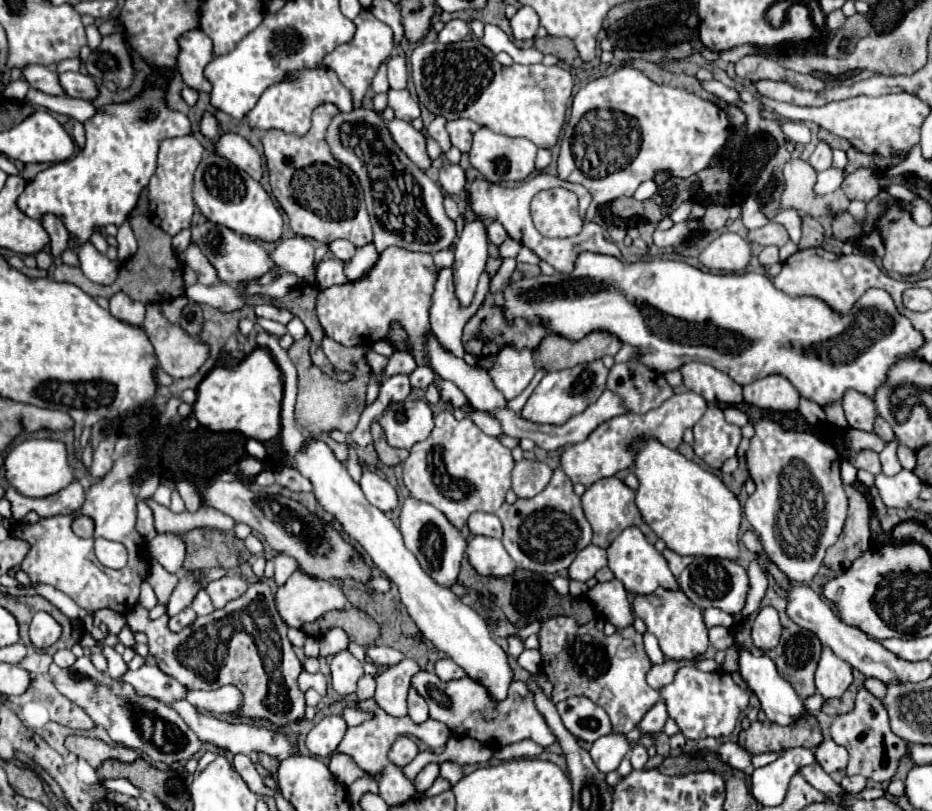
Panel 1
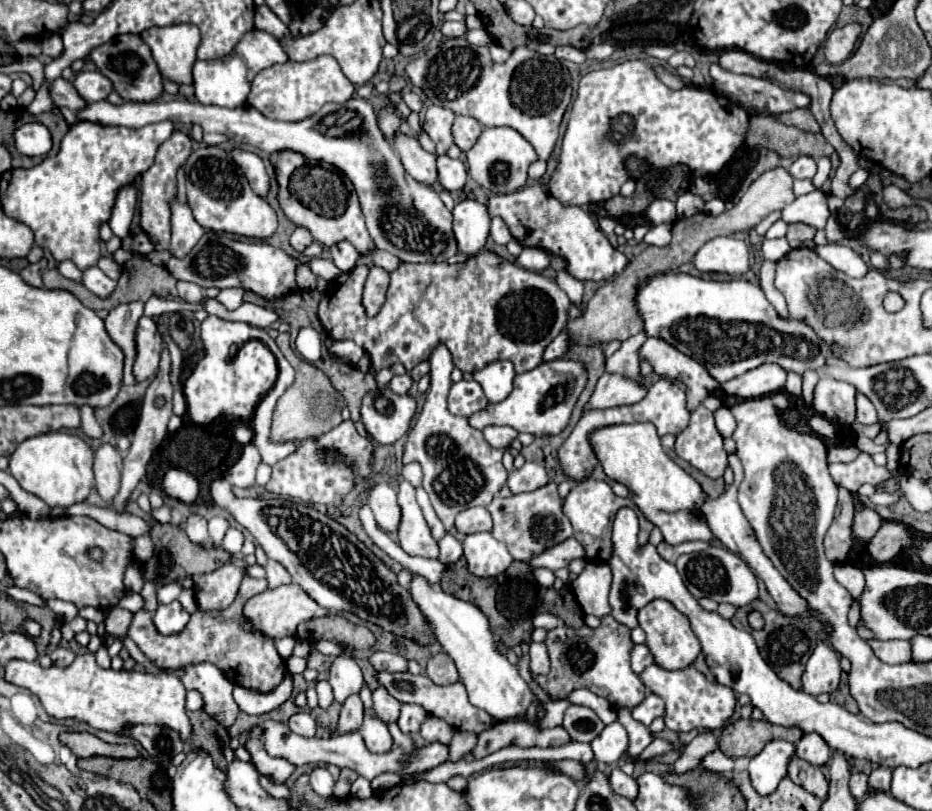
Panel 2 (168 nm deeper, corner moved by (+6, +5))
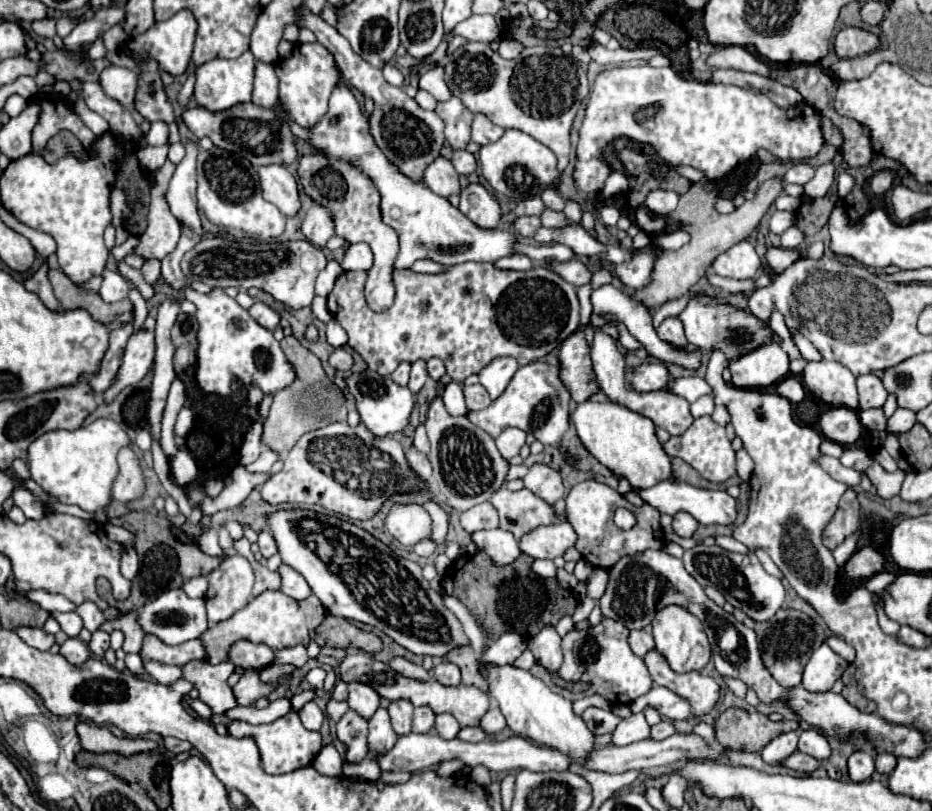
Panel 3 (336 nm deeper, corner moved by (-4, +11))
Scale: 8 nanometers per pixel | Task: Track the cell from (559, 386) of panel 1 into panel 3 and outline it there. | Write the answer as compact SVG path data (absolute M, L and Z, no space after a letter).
M534 361L528 363L524 367L520 367L514 377L510 379L506 391L494 399L486 409L482 411L470 411L468 419L484 429L490 437L498 437L504 429L508 427L518 427L526 433L532 433L536 437L536 441L540 441L542 445L550 445L556 447L560 443L560 439L564 437L564 433L568 431L570 423L568 423L568 411L570 411L570 393L568 389L560 383L558 377L558 367L556 365L548 365L544 361Z

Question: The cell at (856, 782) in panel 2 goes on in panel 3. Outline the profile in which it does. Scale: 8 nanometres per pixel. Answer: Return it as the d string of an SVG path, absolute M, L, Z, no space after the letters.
M854 751L848 757L848 775L850 781L854 783L862 783L868 781L874 773L874 757L868 755L866 751Z

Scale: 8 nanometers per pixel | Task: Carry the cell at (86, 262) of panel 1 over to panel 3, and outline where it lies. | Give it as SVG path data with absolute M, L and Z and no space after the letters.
M106 269L102 273L104 281L102 281L102 287L100 287L100 297L106 301L106 303L114 303L114 301L126 301L128 299L128 283L126 279L118 273L118 271L110 271Z

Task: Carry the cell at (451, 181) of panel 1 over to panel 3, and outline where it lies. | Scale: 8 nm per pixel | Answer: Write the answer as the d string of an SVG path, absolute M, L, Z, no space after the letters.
M454 151L452 165L460 175L470 175L476 169L476 157L468 151Z

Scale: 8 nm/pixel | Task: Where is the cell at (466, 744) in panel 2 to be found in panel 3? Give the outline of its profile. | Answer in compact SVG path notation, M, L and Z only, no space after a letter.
M492 705L490 711L484 715L484 719L480 721L480 727L486 731L486 733L500 733L504 727L506 727L506 721L504 721L504 715L502 711Z

